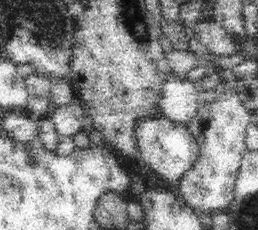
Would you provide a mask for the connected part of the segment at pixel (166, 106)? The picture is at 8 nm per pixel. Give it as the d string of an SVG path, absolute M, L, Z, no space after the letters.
M173 73L171 79L163 84L161 92L161 112L164 117L188 127L198 109L198 88L195 82Z

